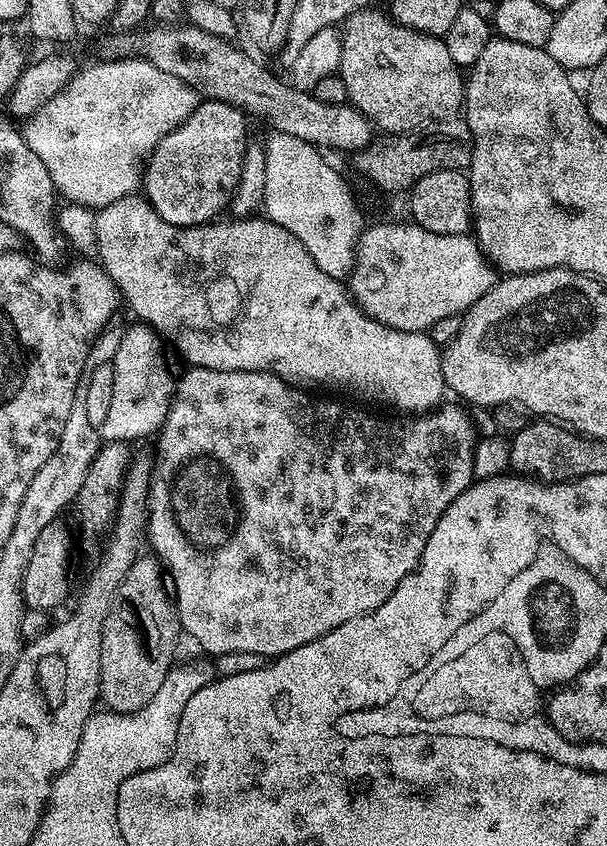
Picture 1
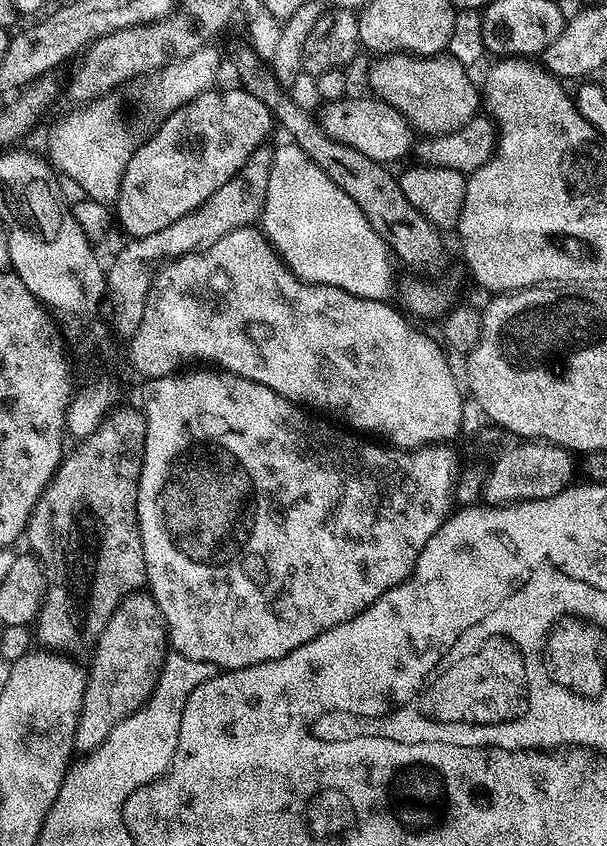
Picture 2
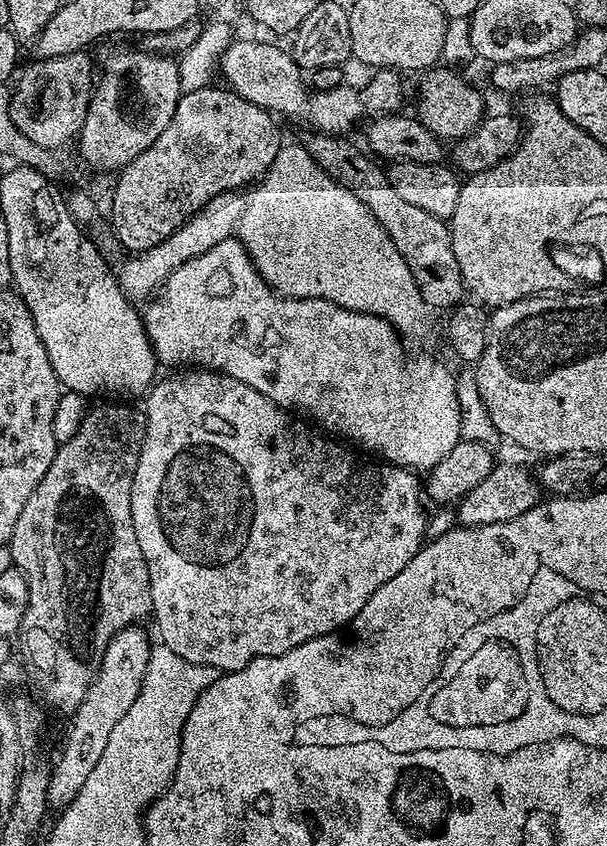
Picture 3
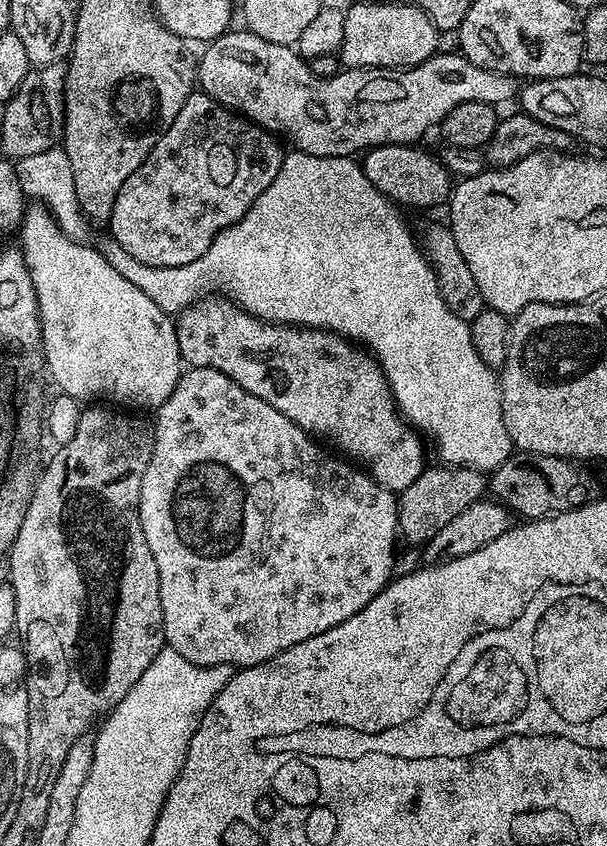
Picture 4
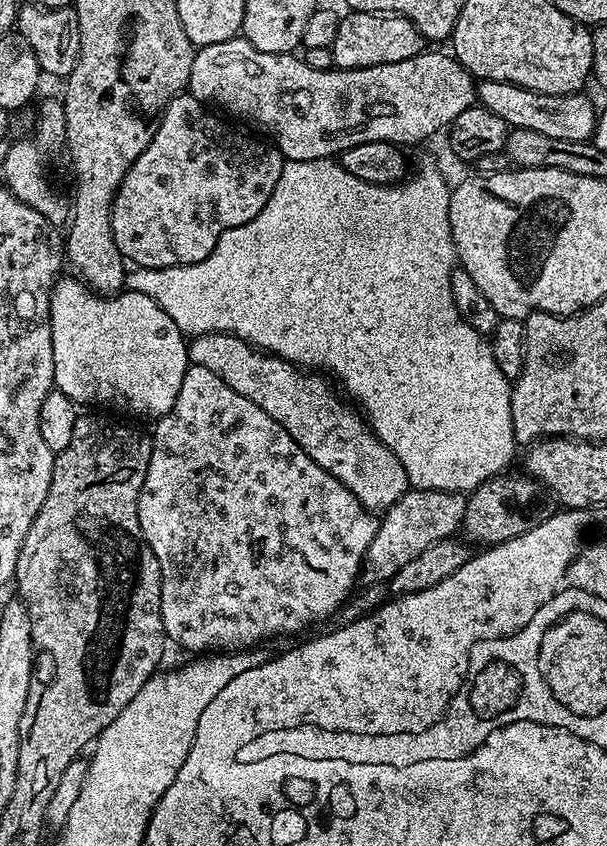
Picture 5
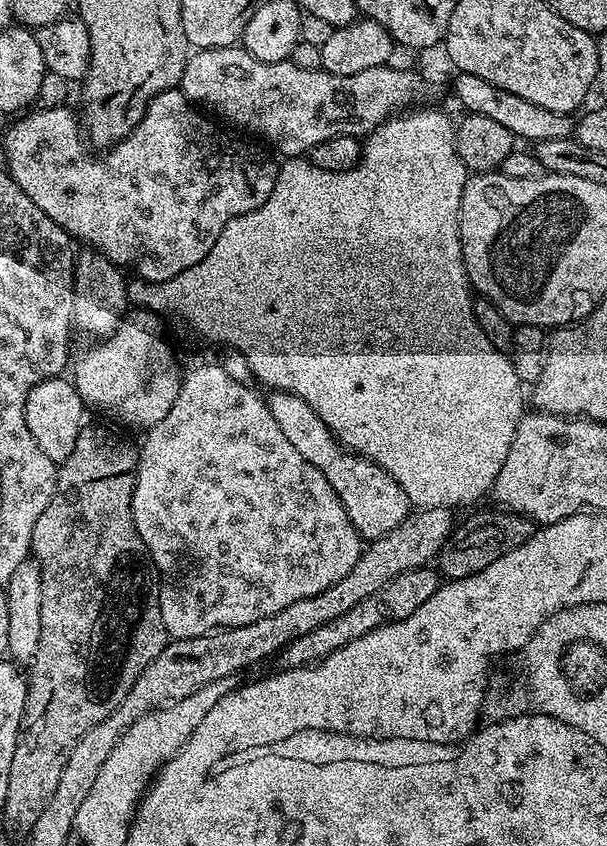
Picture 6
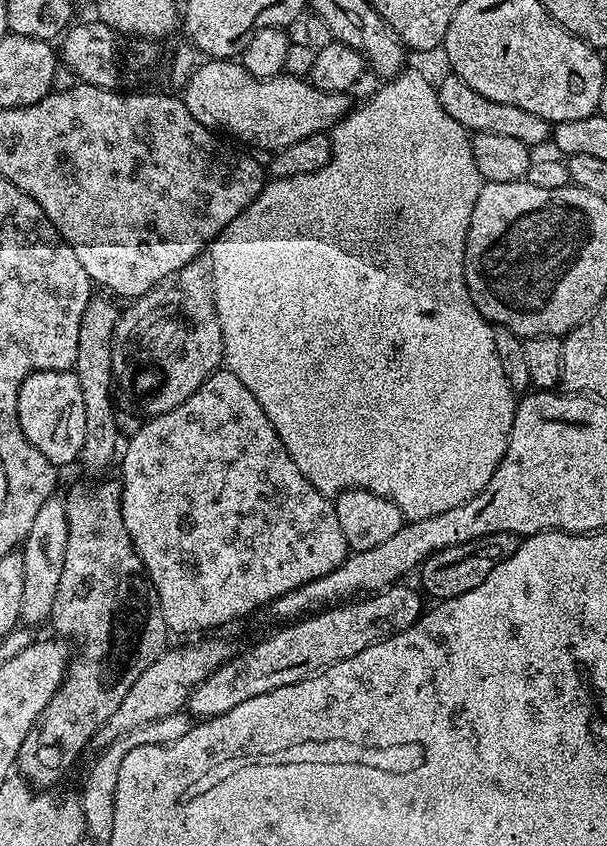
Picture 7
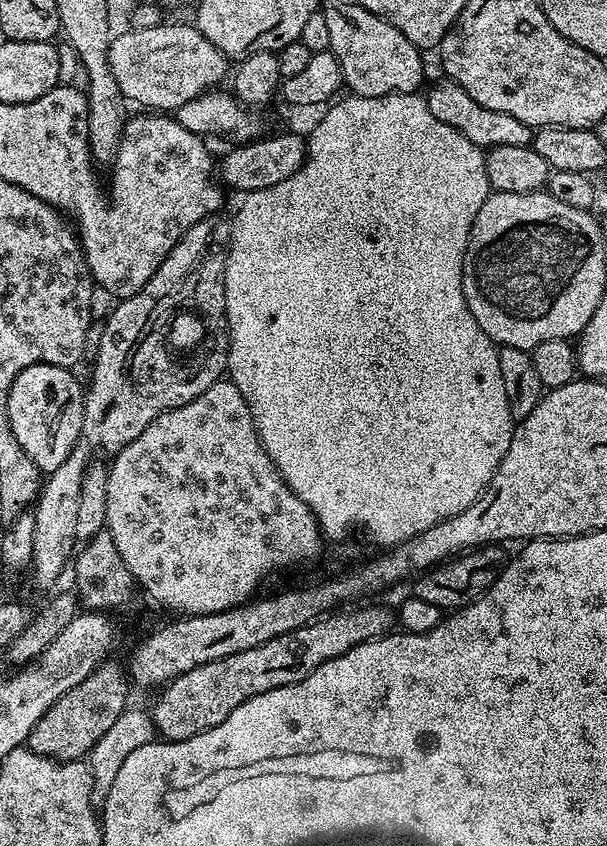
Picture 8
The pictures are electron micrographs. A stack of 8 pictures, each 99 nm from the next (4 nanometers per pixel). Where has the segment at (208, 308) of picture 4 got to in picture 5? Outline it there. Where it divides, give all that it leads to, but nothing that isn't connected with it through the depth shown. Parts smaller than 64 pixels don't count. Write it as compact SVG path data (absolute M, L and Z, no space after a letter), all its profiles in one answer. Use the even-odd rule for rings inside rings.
M211 332L205 336L195 337L188 344L188 359L192 364L202 366L202 370L218 374L218 378L222 378L222 382L226 382L230 390L238 390L242 398L250 398L254 406L262 406L262 410L266 410L266 414L270 414L270 418L274 418L274 422L278 422L278 426L282 426L282 430L286 430L286 434L290 434L290 438L294 438L294 442L298 442L298 446L306 450L306 454L310 454L310 458L314 458L318 466L322 466L322 470L338 478L338 482L342 482L342 486L346 486L346 490L350 490L350 494L354 494L354 498L358 498L358 502L362 502L362 506L369 512L385 513L409 490L406 470L402 470L402 462L394 454L394 450L386 447L372 433L367 419L347 399L344 401L336 397L337 389L332 389L323 380L323 375L312 370L305 371L281 356L254 348L242 338L230 336L226 332Z

